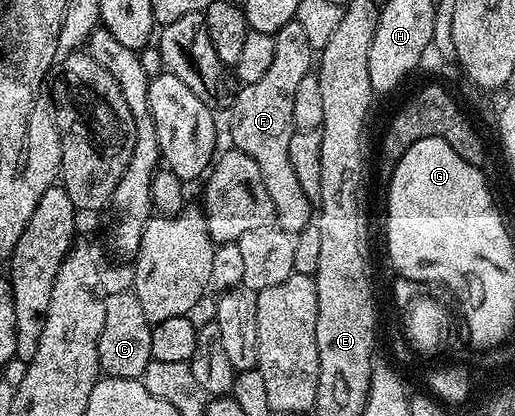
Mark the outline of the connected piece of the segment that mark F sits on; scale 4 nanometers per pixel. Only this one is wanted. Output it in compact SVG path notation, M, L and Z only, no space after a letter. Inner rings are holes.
M290 21L282 24L278 32L272 35L274 40L274 60L268 71L258 79L258 84L240 86L235 91L234 101L230 107L232 114L232 142L231 145L237 150L246 152L254 164L262 172L262 184L266 184L266 192L270 192L270 200L274 200L274 212L276 213L275 225L281 230L297 235L309 226L314 218L313 199L302 192L302 184L298 184L298 176L294 176L294 167L290 165L290 136L293 132L292 121L294 120L294 91L298 88L298 82L314 70L314 51L310 39L302 28L302 24Z

